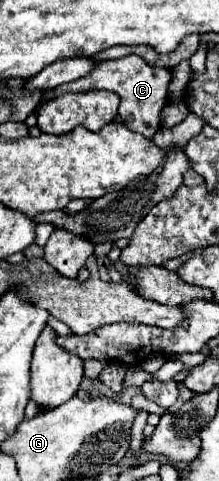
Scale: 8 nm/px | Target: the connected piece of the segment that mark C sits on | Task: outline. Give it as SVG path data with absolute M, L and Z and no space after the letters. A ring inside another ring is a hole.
M128 55L128 57L122 57L122 59L102 61L90 75L86 75L82 79L76 79L72 83L56 87L52 93L46 95L46 99L52 99L52 97L62 95L66 91L74 91L74 93L86 91L86 89L108 89L108 91L114 91L122 99L120 101L122 123L130 131L142 133L144 137L152 139L156 135L156 131L160 131L160 115L162 115L162 109L168 103L168 83L170 83L170 79L172 79L170 69L154 67L154 65L148 65L138 55Z

